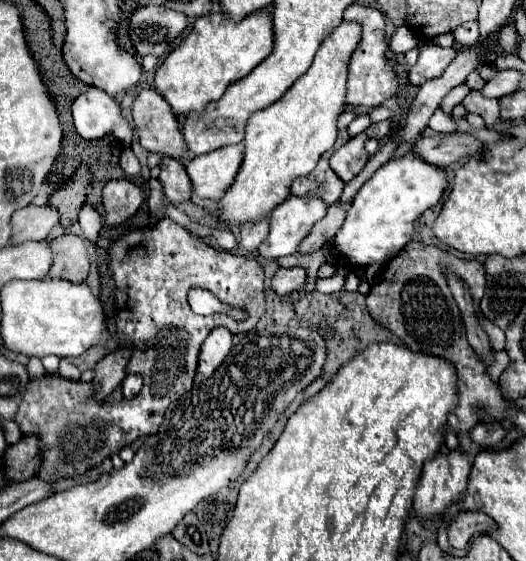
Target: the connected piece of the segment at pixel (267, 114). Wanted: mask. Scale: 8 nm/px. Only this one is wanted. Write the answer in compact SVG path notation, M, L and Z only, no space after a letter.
M342 22L338 28L334 28L332 36L326 38L326 44L322 44L322 48L318 50L310 70L300 76L292 88L288 88L284 92L284 96L280 100L276 100L274 104L270 104L264 110L254 112L248 118L246 124L246 138L244 138L244 156L242 156L242 164L240 170L232 182L232 186L224 192L224 196L218 200L214 210L206 210L206 214L216 220L220 226L224 228L242 228L246 222L260 222L262 218L266 218L278 204L282 204L288 196L290 196L290 184L298 178L298 176L306 176L318 162L318 158L326 152L332 150L334 142L336 142L336 116L340 112L344 112L346 102L346 76L348 76L348 60L350 54L354 52L354 48L358 46L360 40L360 28L358 24L352 22Z

